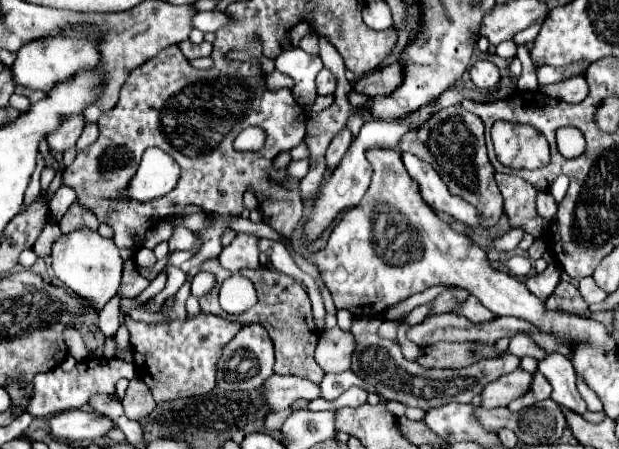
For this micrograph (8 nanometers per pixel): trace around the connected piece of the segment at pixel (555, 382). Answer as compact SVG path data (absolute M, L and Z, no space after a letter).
M548 353L548 357L538 363L538 367L538 371L542 371L542 375L546 375L548 383L552 385L552 399L562 407L582 415L586 411L586 403L576 389L572 363L558 353Z

